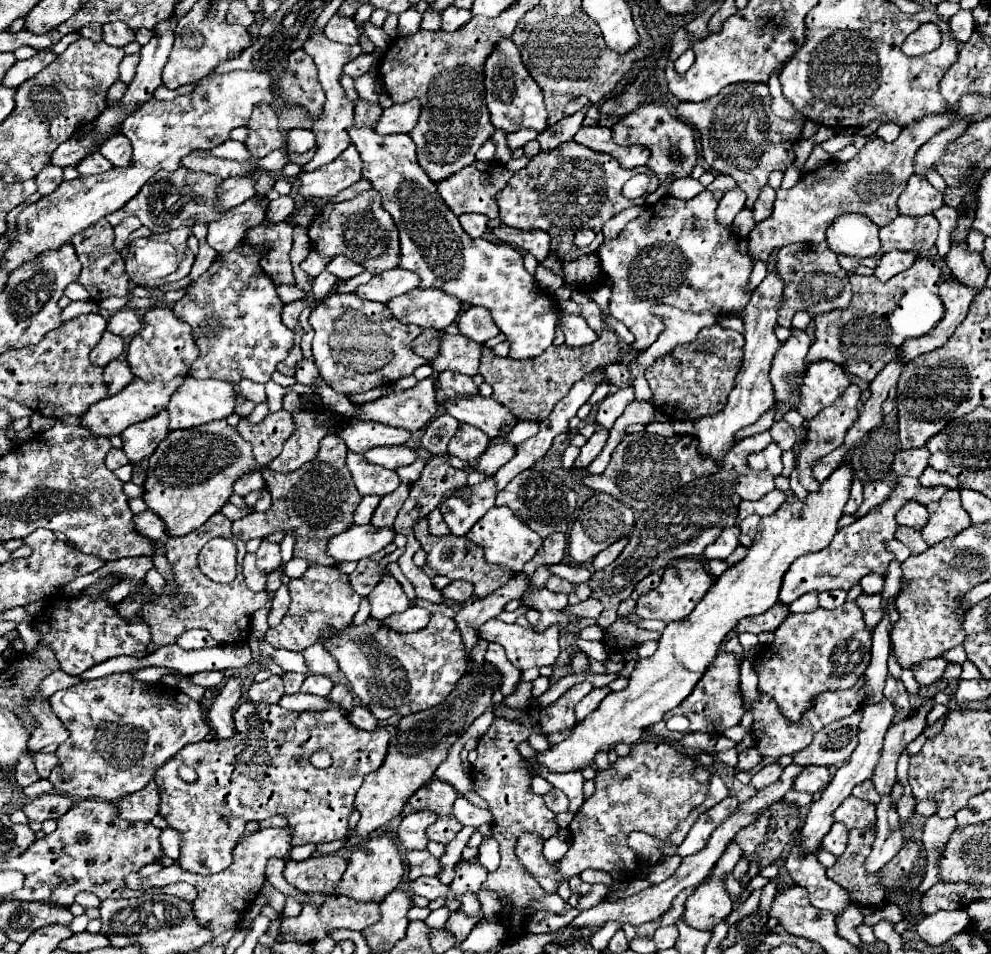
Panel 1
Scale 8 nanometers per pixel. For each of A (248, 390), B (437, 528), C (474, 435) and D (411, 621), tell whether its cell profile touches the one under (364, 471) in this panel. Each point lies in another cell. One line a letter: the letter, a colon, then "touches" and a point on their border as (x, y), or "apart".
A: apart
B: apart
C: apart
D: apart

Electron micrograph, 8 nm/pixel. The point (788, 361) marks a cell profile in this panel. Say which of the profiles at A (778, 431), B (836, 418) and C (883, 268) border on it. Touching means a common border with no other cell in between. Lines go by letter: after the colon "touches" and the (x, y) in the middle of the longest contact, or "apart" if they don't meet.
A: apart
B: apart
C: apart

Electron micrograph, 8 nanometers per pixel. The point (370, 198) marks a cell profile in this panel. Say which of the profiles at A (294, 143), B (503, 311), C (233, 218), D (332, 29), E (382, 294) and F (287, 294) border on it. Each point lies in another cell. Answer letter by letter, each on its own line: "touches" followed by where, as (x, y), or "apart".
A: apart
B: touches (393, 220)
C: apart
D: apart
E: touches (387, 269)
F: apart

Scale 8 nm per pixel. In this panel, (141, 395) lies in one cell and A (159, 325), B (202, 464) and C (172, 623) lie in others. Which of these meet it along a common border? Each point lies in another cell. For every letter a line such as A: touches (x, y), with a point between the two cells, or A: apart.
A: touches (158, 380)
B: apart
C: apart

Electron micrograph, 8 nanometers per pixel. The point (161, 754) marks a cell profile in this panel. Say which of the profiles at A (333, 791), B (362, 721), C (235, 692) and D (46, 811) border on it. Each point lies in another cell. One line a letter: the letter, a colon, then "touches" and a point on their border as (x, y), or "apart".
A: touches (179, 751)
B: apart
C: touches (209, 723)
D: touches (66, 794)

